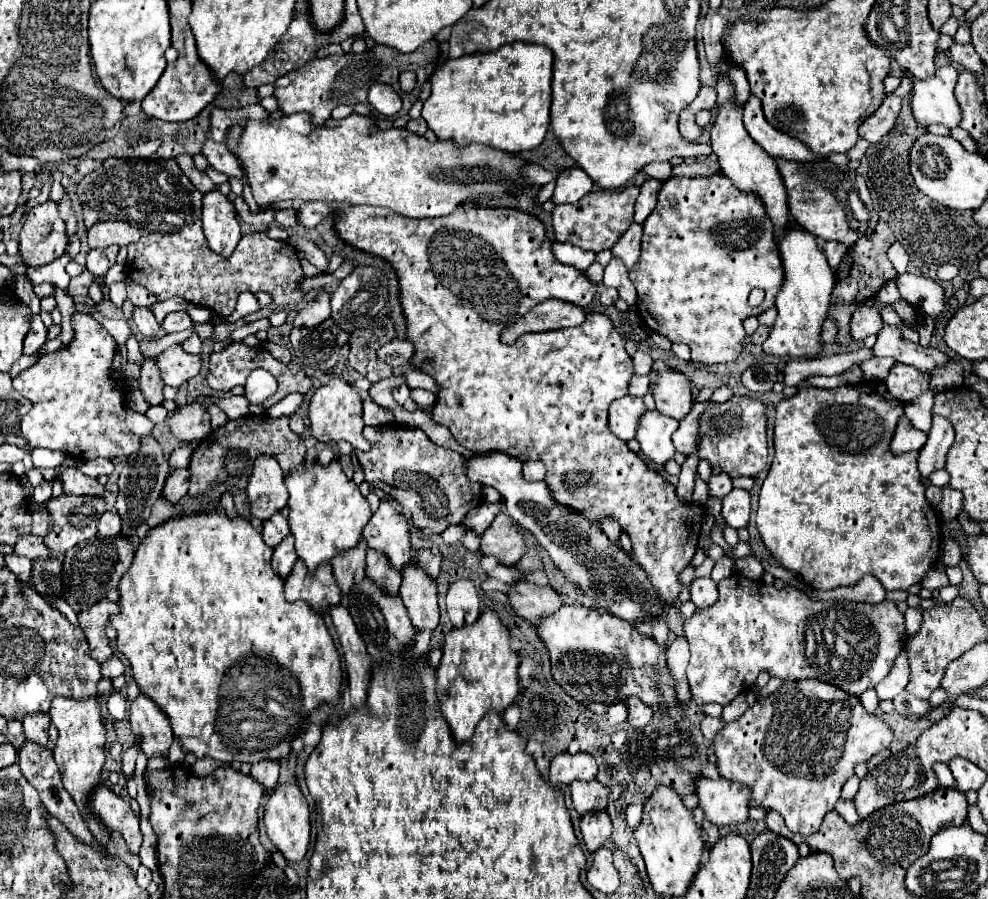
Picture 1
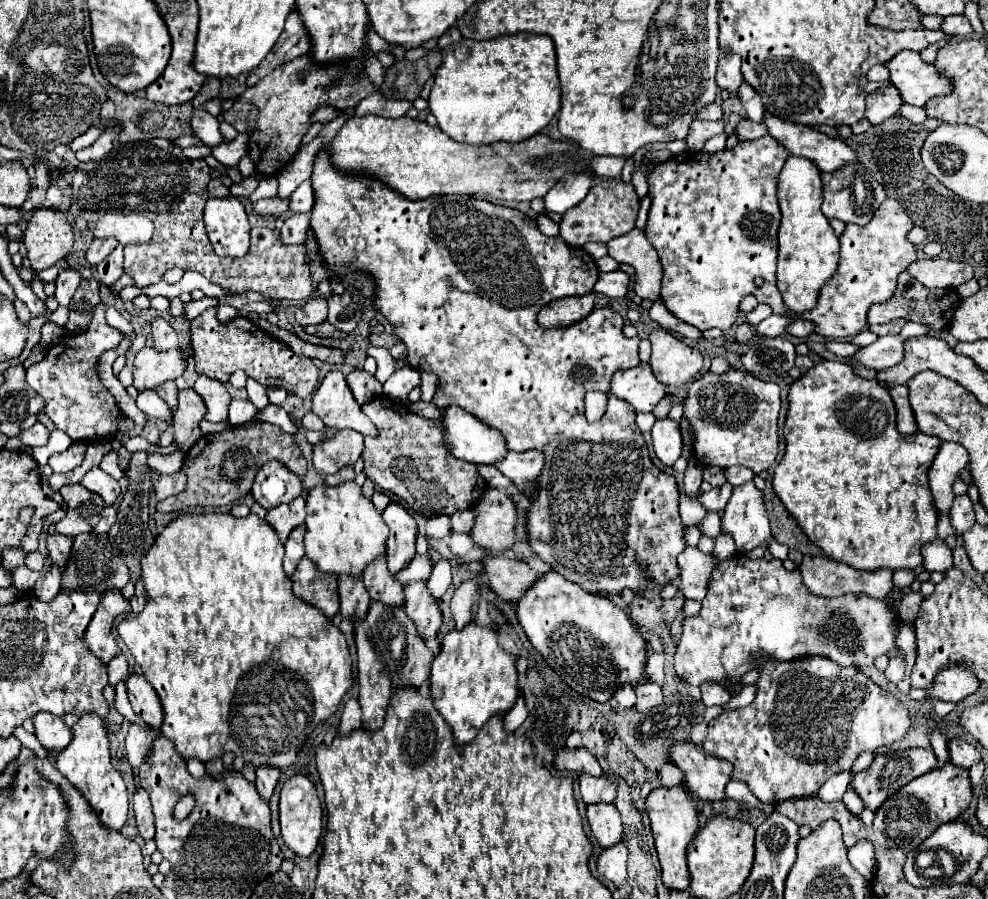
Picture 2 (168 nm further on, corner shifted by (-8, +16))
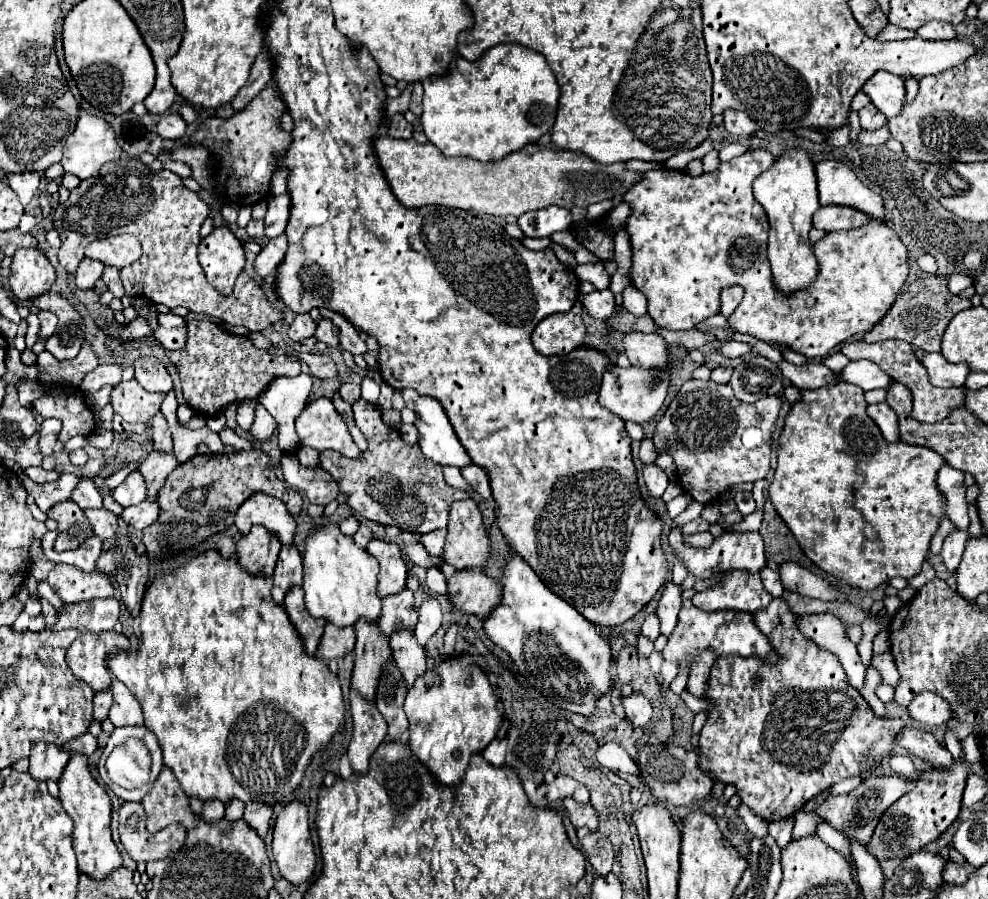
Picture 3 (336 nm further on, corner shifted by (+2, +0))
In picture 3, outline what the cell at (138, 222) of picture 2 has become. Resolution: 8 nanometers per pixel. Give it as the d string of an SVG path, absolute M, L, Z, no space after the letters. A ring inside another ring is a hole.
M119 234L113 238L95 240L85 248L85 256L103 262L105 266L125 268L141 256L141 244L131 234Z

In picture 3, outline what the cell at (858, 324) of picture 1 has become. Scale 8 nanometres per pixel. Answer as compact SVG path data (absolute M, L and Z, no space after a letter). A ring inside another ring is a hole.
M937 274L937 276L921 278L921 280L913 282L905 292L897 294L897 300L891 306L891 310L887 312L887 316L873 330L869 330L863 336L863 340L865 342L881 342L881 340L895 338L895 340L905 340L923 352L939 352L941 338L943 338L943 332L945 332L949 320L957 312L961 312L969 306L971 306L969 298L961 298L961 296L955 296L949 292L947 276ZM903 316L905 316L905 320L903 320Z

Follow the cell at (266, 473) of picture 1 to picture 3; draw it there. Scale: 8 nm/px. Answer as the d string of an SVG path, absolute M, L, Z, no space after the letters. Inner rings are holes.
M253 494L249 500L245 500L237 510L235 526L245 536L255 524L275 532L281 544L293 544L295 518L287 512L281 500L267 494Z

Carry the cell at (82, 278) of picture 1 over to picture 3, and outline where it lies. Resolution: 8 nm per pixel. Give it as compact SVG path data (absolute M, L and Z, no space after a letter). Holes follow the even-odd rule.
M41 310L41 312L39 312L39 320L41 320L41 328L39 328L37 338L39 338L39 340L47 340L49 336L53 336L53 332L55 332L55 328L57 328L57 316L55 316L53 312Z

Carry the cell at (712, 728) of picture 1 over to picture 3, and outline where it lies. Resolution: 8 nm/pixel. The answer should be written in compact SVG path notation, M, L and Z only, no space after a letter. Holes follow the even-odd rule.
M701 652L699 660L691 668L687 690L691 694L695 694L697 698L703 698L703 692L705 692L705 686L707 686L707 678L709 678L709 670L711 670L715 660L717 658L713 656L713 652Z

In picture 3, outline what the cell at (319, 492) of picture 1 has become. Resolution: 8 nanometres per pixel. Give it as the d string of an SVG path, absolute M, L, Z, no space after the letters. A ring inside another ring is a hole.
M333 524L311 532L305 540L303 590L305 606L313 618L323 618L337 628L353 626L357 620L377 622L381 618L381 598L377 596L379 564L367 552L357 548L353 538L341 534Z

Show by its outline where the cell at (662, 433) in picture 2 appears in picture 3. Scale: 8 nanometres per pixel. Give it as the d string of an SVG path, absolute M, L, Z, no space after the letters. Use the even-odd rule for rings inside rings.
M651 464L651 466L643 468L643 478L645 478L645 486L649 490L649 496L651 498L661 498L667 484L669 484L665 472L661 468L657 468L655 464Z

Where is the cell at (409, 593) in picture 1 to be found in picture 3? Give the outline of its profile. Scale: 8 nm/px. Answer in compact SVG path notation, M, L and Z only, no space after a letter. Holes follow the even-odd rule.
M409 630L393 632L391 640L389 640L389 646L391 646L393 660L395 660L399 672L405 678L405 686L411 688L415 678L421 676L427 670L425 648L417 642L415 634L409 632Z

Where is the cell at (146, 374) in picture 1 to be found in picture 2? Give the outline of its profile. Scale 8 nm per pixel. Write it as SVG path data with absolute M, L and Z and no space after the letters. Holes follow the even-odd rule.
M167 380L167 384L161 384L157 390L155 390L169 406L171 410L175 412L175 406L177 406L177 386L173 380Z

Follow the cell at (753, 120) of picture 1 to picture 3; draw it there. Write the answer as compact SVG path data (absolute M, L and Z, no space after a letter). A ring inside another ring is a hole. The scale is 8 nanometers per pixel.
M835 160L817 162L817 184L819 184L819 202L823 206L851 206L859 212L865 212L873 220L885 220L883 198L863 186L853 170Z

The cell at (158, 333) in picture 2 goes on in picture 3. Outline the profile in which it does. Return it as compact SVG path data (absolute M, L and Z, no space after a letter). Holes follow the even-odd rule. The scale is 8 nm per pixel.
M143 356L135 362L135 380L149 392L161 392L167 394L173 390L173 382L165 366L153 358L153 356Z

